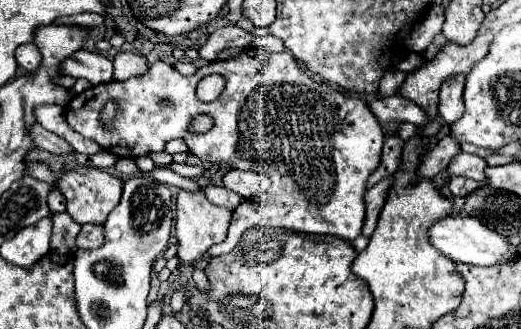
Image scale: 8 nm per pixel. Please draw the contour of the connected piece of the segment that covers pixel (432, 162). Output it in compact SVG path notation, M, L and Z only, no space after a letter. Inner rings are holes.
M446 134L420 162L418 174L424 178L434 178L438 172L446 170L452 156L456 156L460 152L460 142L452 140L450 134Z

